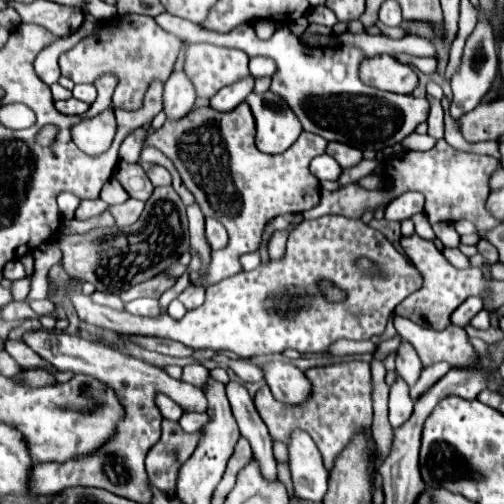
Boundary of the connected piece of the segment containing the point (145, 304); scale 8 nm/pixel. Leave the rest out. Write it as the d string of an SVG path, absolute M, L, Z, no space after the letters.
M134 299L126 303L126 311L132 315L144 315L144 317L158 317L160 315L160 306L158 299Z

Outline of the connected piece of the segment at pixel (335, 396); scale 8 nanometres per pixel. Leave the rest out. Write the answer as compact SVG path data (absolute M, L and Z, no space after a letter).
M346 361L334 363L326 367L314 367L306 371L306 377L312 383L312 397L302 405L284 405L276 401L270 389L264 385L256 397L254 405L266 423L270 435L276 441L288 443L288 431L294 427L310 433L314 443L318 445L324 467L332 469L336 455L344 449L344 445L352 439L356 429L372 425L372 381L370 381L370 363L366 361Z

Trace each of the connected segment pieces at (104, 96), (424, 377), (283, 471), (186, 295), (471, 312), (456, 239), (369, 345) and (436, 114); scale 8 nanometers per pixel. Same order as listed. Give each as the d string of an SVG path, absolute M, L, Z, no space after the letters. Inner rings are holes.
M104 75L104 85L100 85L98 99L90 105L90 109L86 113L102 113L104 109L112 109L112 93L114 93L114 87L116 87L116 77Z
M436 363L436 365L426 367L424 373L420 375L420 379L416 381L416 385L410 389L410 397L412 397L412 401L420 399L420 395L424 395L424 393L426 393L438 379L442 379L448 371L450 371L450 367L444 365L444 363Z
M277 461L277 473L278 473L278 479L282 481L282 483L285 485L289 497L291 498L293 496L293 487L288 466L286 466L286 464Z
M190 285L178 299L182 301L182 305L184 305L188 311L190 311L190 309L196 309L196 307L200 307L200 305L204 303L204 299L202 299L202 289L200 289L198 285Z
M468 297L468 299L452 313L452 323L458 325L458 327L466 327L466 325L470 323L470 319L472 319L478 311L482 311L482 307L484 307L484 303L482 303L480 297Z
M436 223L432 225L433 231L438 239L442 241L445 247L458 247L460 244L460 236L456 232L452 223Z
M340 339L328 347L330 355L354 355L354 353L374 353L376 345L372 341L348 341Z
M428 93L426 98L430 103L430 112L427 119L428 134L438 140L444 137L444 111L440 100Z

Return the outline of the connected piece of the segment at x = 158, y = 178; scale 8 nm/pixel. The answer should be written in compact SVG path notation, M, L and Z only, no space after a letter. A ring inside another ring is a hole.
M152 165L152 167L150 167L148 179L152 181L154 187L158 187L158 185L170 185L170 183L172 183L170 173L168 173L164 167L160 167L160 165Z

